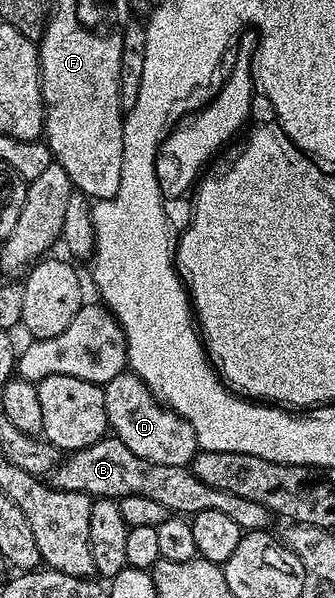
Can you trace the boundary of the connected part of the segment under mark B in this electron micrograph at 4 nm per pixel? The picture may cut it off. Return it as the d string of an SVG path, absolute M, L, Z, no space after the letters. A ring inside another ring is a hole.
M103 438L92 446L69 453L54 469L52 484L65 492L85 492L91 498L152 498L152 502L160 502L167 513L181 514L186 518L200 510L217 510L228 514L228 518L232 518L232 522L244 530L266 530L271 527L272 513L260 502L252 502L249 498L228 494L228 490L208 486L200 482L200 478L196 478L188 466L162 466L145 461L117 438Z

